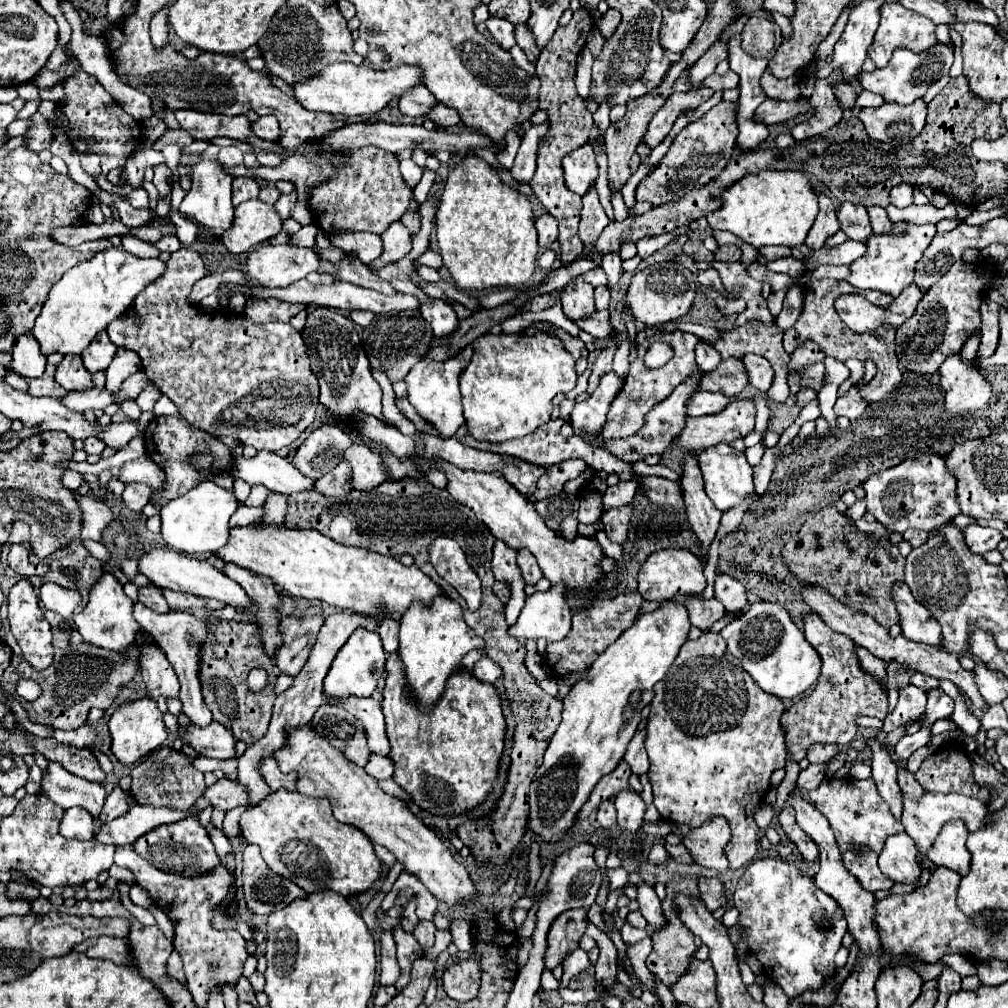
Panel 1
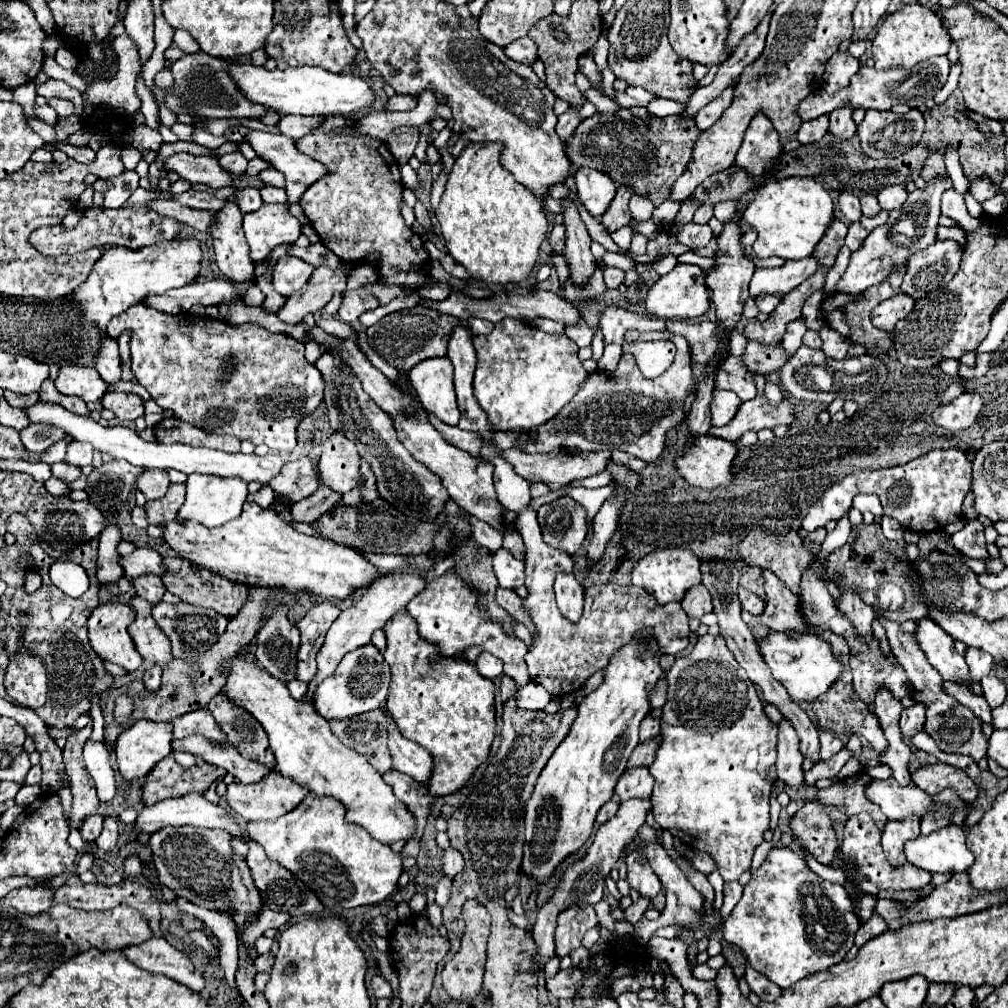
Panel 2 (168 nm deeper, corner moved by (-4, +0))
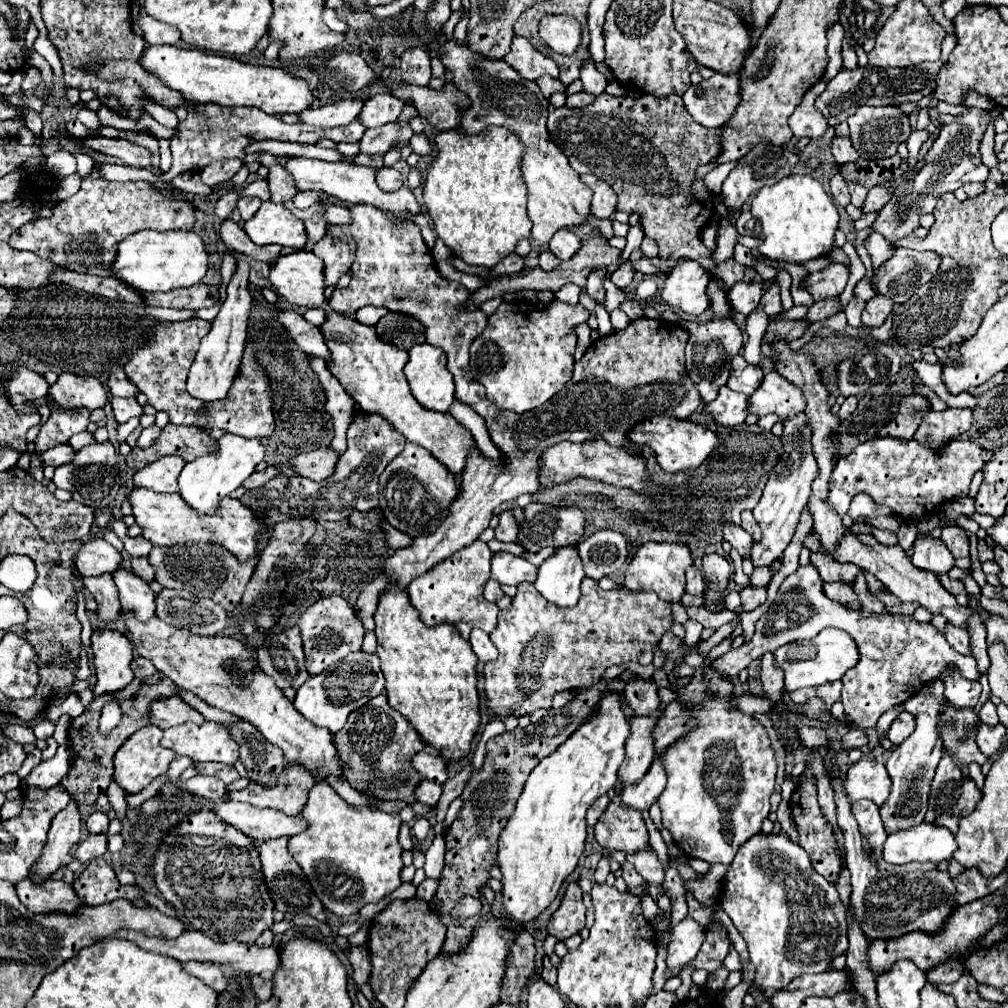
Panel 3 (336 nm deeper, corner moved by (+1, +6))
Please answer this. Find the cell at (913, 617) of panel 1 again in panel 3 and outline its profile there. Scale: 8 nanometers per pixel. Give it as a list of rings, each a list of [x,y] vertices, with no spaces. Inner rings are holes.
[[[944,671],[944,685],[946,685],[946,699],[956,709],[976,707],[980,697],[980,683],[968,681],[960,675],[960,671]]]

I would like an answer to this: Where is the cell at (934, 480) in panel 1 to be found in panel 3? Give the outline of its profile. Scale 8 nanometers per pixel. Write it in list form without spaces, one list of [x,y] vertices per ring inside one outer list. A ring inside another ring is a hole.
[[[890,437],[870,439],[836,463],[830,479],[828,503],[842,517],[846,515],[854,495],[866,493],[874,499],[874,503],[890,507],[902,519],[916,521],[934,515],[942,503],[968,495],[974,473],[984,467],[982,451],[984,449],[978,443],[962,439],[950,441],[940,455],[934,455],[918,441],[904,443]]]

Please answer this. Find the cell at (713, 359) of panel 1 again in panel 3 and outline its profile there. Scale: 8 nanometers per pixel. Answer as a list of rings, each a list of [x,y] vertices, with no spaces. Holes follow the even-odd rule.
[[[736,355],[732,359],[732,369],[728,379],[728,387],[732,391],[752,395],[762,385],[762,379],[764,379],[764,373],[760,367],[750,365],[742,355]]]

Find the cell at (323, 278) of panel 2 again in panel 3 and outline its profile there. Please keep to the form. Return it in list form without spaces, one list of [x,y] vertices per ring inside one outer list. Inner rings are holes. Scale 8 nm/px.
[[[324,235],[314,247],[312,253],[324,261],[324,277],[326,285],[336,285],[338,279],[350,271],[350,265],[354,261],[356,243],[334,239],[330,235]]]

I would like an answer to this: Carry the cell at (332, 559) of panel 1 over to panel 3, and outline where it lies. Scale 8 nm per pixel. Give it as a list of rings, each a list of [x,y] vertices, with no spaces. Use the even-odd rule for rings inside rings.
[[[134,487],[128,493],[128,501],[132,505],[132,515],[136,519],[136,525],[142,527],[142,537],[148,539],[152,545],[172,547],[188,541],[216,543],[226,547],[240,561],[246,561],[248,557],[256,555],[262,549],[256,543],[254,535],[264,533],[268,529],[266,521],[256,521],[254,513],[248,507],[244,507],[238,499],[230,499],[230,497],[224,497],[224,501],[220,501],[220,509],[216,509],[214,515],[196,513],[196,509],[188,507],[178,493],[166,495],[166,493],[156,493],[144,487]]]

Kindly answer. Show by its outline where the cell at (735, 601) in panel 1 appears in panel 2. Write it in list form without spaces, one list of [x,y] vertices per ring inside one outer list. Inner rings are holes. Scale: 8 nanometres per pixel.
[[[739,587],[739,601],[741,601],[741,609],[749,611],[753,615],[763,613],[763,609],[765,609],[765,603],[755,593],[751,593],[751,591],[743,589],[743,587]]]

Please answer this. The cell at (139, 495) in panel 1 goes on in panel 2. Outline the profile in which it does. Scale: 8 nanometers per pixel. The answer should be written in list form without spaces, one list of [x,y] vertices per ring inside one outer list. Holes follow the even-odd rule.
[[[145,471],[139,479],[137,479],[137,489],[151,501],[151,499],[159,499],[167,493],[169,487],[169,477],[165,471]]]

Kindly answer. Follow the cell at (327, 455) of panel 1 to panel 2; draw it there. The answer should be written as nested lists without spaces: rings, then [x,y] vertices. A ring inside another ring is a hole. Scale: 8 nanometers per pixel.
[[[301,457],[297,461],[285,463],[281,467],[281,473],[269,483],[269,487],[275,493],[287,495],[293,503],[301,501],[309,495],[313,495],[319,489],[321,481],[315,469],[315,459],[313,457]]]

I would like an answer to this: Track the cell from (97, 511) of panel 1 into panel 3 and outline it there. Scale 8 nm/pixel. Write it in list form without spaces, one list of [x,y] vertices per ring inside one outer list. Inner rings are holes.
[[[104,573],[100,577],[82,577],[84,587],[94,595],[98,607],[96,615],[102,623],[116,623],[118,613],[120,613],[120,601],[118,601],[118,591],[116,585],[112,583],[112,575]]]

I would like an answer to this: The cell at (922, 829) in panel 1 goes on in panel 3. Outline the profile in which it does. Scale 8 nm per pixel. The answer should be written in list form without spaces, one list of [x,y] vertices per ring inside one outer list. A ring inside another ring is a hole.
[[[860,759],[850,765],[846,773],[846,793],[852,801],[872,799],[876,805],[882,805],[890,793],[892,781],[888,779],[886,767],[880,761]]]

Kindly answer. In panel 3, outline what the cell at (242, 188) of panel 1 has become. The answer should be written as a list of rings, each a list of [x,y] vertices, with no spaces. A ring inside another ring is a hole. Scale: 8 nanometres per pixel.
[[[242,197],[240,201],[238,201],[238,211],[240,211],[240,217],[244,219],[244,221],[248,221],[248,219],[252,219],[254,215],[256,215],[256,211],[260,209],[260,199],[256,199],[256,197]]]

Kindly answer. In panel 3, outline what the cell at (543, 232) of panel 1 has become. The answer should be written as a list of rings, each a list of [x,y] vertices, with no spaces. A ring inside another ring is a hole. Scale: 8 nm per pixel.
[[[560,229],[552,239],[550,239],[550,251],[560,259],[568,261],[572,259],[578,249],[582,247],[582,241],[578,235],[574,235],[570,229]]]

